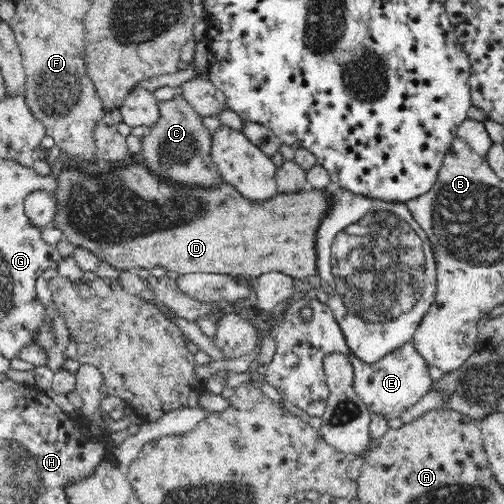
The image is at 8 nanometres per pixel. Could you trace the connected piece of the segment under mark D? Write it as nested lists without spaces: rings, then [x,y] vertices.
[[[132,163],[123,169],[115,169],[113,173],[103,176],[84,177],[80,173],[65,170],[57,179],[57,189],[53,192],[57,198],[57,213],[54,217],[54,225],[62,231],[63,237],[72,242],[76,247],[83,246],[88,248],[92,254],[95,254],[99,260],[106,260],[113,268],[118,270],[137,271],[143,268],[154,268],[154,266],[164,266],[166,270],[176,270],[180,274],[192,273],[214,273],[231,274],[240,276],[248,281],[254,281],[258,276],[268,272],[283,272],[294,278],[304,279],[308,276],[318,275],[318,251],[316,248],[317,232],[319,231],[322,219],[329,213],[333,205],[333,193],[328,189],[322,190],[304,190],[299,193],[282,194],[278,193],[271,199],[262,202],[254,202],[242,196],[232,185],[222,183],[219,187],[206,189],[206,187],[184,187],[180,183],[164,182],[160,180],[146,167]]]

